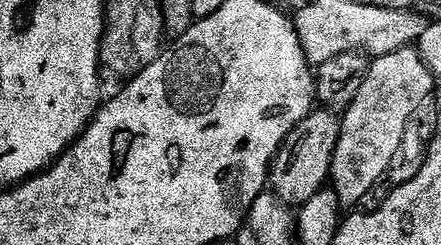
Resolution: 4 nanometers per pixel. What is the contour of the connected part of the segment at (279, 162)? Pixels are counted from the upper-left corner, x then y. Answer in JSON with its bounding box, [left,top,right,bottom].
[269,108,342,207]

